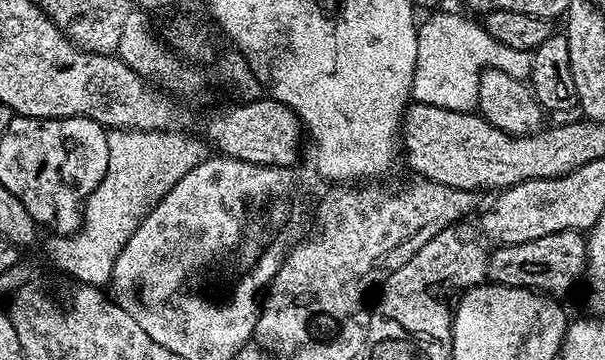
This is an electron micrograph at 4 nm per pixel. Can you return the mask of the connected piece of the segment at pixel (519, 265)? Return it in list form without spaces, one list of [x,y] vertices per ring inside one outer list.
[[[577,230],[558,231],[536,240],[495,247],[489,253],[487,279],[495,285],[522,286],[562,298],[579,279],[583,279],[587,265],[588,245],[585,235]]]

